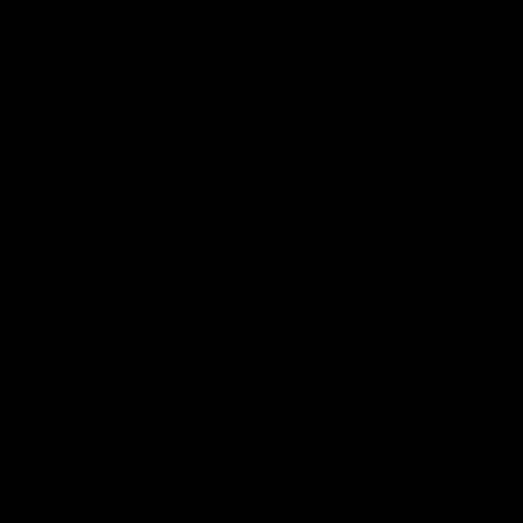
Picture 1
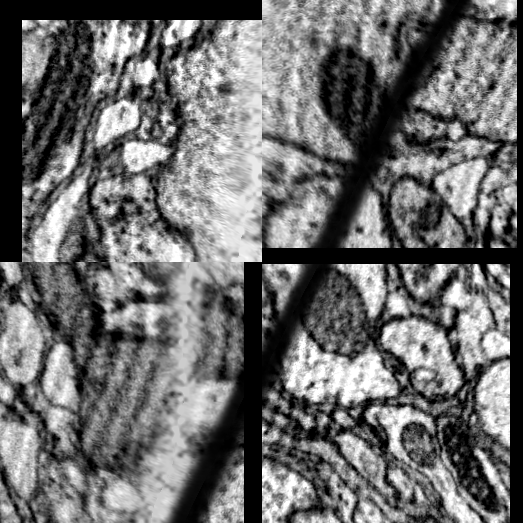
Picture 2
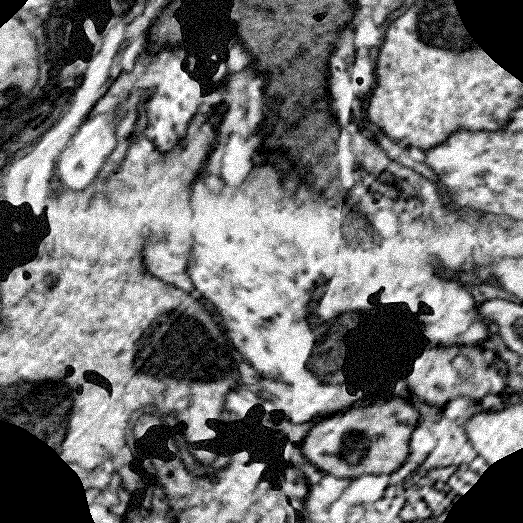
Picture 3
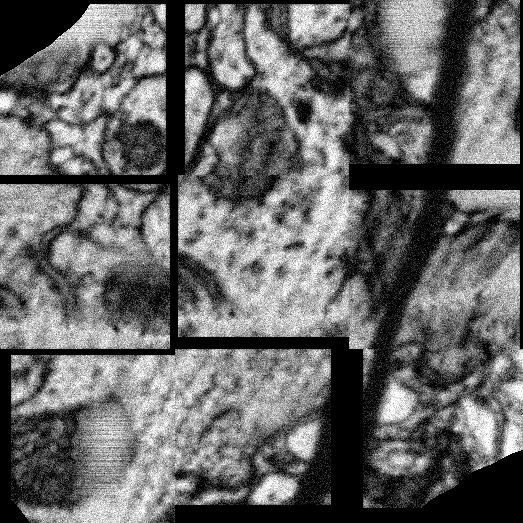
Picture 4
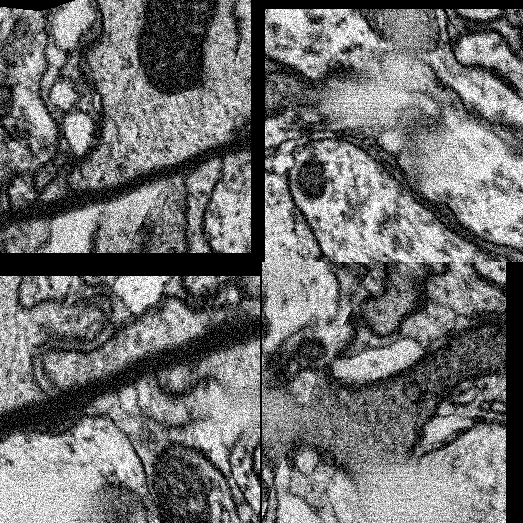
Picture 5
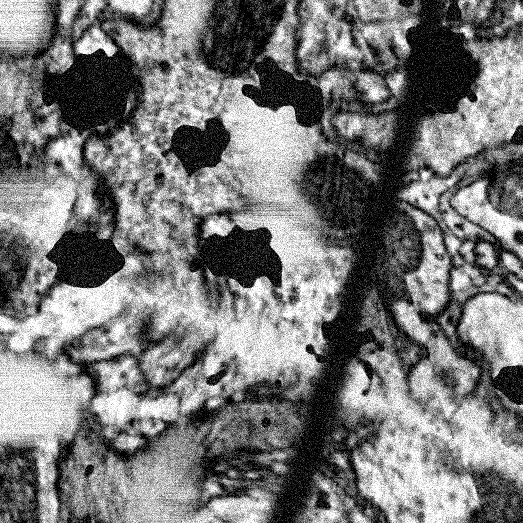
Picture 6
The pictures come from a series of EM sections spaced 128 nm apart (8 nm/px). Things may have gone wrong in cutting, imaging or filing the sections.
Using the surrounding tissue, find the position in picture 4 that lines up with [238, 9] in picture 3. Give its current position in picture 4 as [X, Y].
[425, 343]

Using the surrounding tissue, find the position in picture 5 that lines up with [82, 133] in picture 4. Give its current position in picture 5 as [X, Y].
[220, 424]

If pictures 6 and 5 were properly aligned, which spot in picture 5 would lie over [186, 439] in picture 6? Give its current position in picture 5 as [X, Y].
[437, 386]

